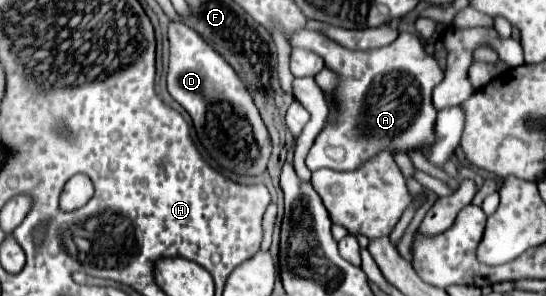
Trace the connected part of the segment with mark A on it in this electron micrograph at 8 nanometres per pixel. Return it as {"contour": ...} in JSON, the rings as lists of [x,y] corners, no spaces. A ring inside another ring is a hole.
{"contour":[[[301,30],[293,36],[293,46],[317,52],[325,60],[325,66],[337,72],[341,80],[333,92],[339,106],[337,122],[333,128],[321,130],[305,158],[311,172],[319,168],[353,170],[379,150],[407,152],[421,148],[425,140],[433,140],[433,120],[437,112],[431,104],[431,92],[443,82],[445,74],[437,60],[425,52],[417,34],[401,32],[399,38],[385,48],[357,52],[339,46],[323,32]]]}

